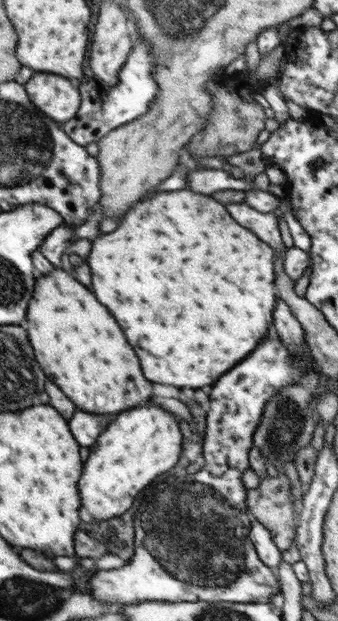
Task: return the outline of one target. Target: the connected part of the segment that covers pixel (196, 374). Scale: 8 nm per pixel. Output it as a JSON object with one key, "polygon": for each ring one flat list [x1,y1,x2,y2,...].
{"polygon":[[189,190,177,192,157,192,151,198,139,202,123,222,117,224,117,230,111,234,101,234,91,242,91,252,87,256,87,264,91,268,91,286,95,294,99,294,99,302,119,318,119,326,127,330,127,338,131,338,131,346,135,346,135,354,139,354,139,362,143,362,143,374,151,378,155,384,169,384,169,386,187,386,187,388,201,388,213,384,217,376,233,368,241,362,249,352,253,352,255,344,265,336,267,328,271,326,271,312,275,306,275,290,273,290,273,261,274,249,263,244,257,236,249,234,249,230,241,228,237,222,229,218,219,202,209,196,193,194]]}

